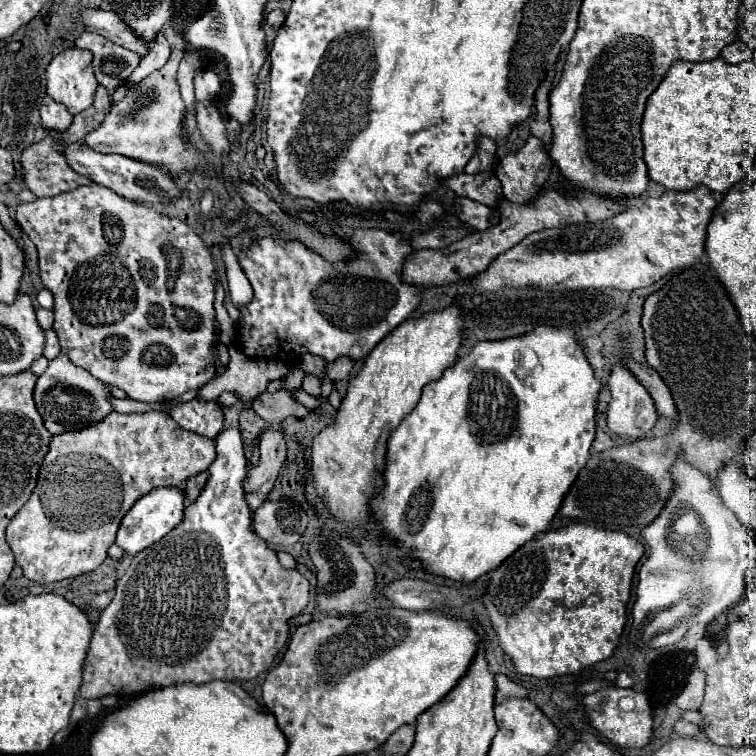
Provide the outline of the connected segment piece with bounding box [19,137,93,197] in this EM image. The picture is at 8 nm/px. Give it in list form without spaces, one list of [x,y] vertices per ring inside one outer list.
[[[45,137],[21,153],[21,179],[35,197],[53,197],[73,191],[79,185],[93,185],[91,179],[77,175],[65,157],[53,149],[53,139]]]

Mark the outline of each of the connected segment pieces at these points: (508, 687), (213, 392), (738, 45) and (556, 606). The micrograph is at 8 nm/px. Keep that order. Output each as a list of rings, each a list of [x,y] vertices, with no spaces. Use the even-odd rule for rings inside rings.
[[[495,675],[495,685],[497,685],[497,693],[495,693],[495,703],[503,703],[507,697],[525,697],[527,691],[513,683],[511,679],[507,679],[505,675]]]
[[[229,347],[229,365],[227,369],[213,377],[211,383],[205,383],[199,391],[199,399],[217,399],[223,391],[235,393],[241,403],[251,405],[273,379],[285,377],[291,365],[281,365],[277,359],[251,359],[243,355],[237,347]]]
[[[735,39],[731,45],[727,45],[727,47],[721,51],[721,57],[723,57],[725,61],[729,61],[729,63],[741,63],[741,61],[749,59],[751,53],[753,53],[753,49],[751,49],[745,41]]]
[[[573,523],[573,525],[567,525],[563,529],[557,529],[557,531],[549,531],[545,535],[539,535],[537,539],[525,543],[501,567],[497,567],[491,573],[491,577],[489,577],[489,587],[487,587],[487,593],[481,597],[481,603],[487,609],[487,615],[491,619],[491,625],[495,629],[495,633],[497,633],[497,639],[499,639],[501,649],[513,659],[515,669],[519,673],[523,673],[523,675],[533,675],[537,679],[549,679],[549,677],[577,673],[581,669],[587,669],[587,667],[591,667],[591,665],[595,665],[599,661],[605,661],[605,659],[613,657],[613,651],[619,645],[619,637],[621,637],[623,627],[625,627],[625,621],[627,621],[627,601],[631,597],[631,583],[633,583],[635,565],[639,563],[639,559],[643,557],[643,553],[645,553],[643,545],[637,539],[625,535],[623,531],[601,529],[601,527],[593,527],[593,525],[585,525],[585,523]]]

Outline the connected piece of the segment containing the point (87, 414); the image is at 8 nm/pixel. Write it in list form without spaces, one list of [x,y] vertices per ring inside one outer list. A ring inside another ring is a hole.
[[[63,353],[57,355],[53,361],[49,361],[47,371],[37,379],[33,397],[37,411],[43,417],[43,423],[47,431],[51,431],[51,435],[89,427],[113,411],[109,403],[111,393],[107,391],[107,385],[103,381],[97,381],[85,369],[75,367]]]

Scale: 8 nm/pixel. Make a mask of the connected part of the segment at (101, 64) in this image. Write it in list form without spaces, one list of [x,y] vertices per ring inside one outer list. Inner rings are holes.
[[[83,33],[75,41],[75,45],[93,53],[95,77],[99,85],[103,85],[107,91],[113,91],[117,85],[121,85],[141,61],[141,55],[117,43],[109,43],[109,39],[97,33]]]

